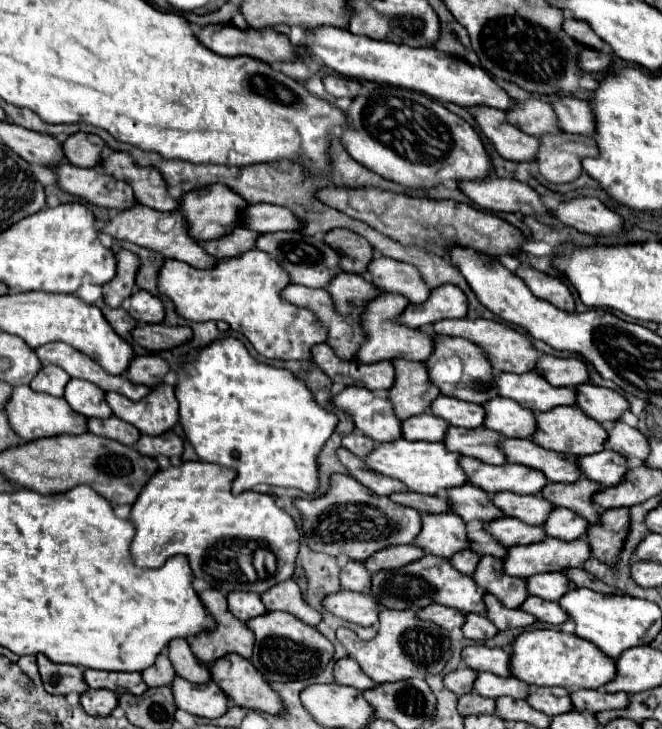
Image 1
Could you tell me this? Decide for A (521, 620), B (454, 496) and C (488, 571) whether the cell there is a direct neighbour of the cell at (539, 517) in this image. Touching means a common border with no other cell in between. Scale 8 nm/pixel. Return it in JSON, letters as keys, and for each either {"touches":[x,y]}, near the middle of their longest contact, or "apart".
{"A":"apart","B":{"touches":[495,504]},"C":"apart"}

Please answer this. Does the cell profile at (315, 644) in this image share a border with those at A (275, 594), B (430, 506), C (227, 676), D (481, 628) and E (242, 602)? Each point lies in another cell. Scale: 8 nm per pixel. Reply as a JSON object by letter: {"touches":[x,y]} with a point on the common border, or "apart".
{"A":{"touches":[293,616]},"B":"apart","C":{"touches":[258,671]},"D":"apart","E":{"touches":[256,616]}}

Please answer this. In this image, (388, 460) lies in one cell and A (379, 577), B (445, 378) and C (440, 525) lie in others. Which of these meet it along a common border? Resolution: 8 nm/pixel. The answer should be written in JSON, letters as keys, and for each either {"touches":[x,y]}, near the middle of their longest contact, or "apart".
{"A":"apart","B":"apart","C":"apart"}

